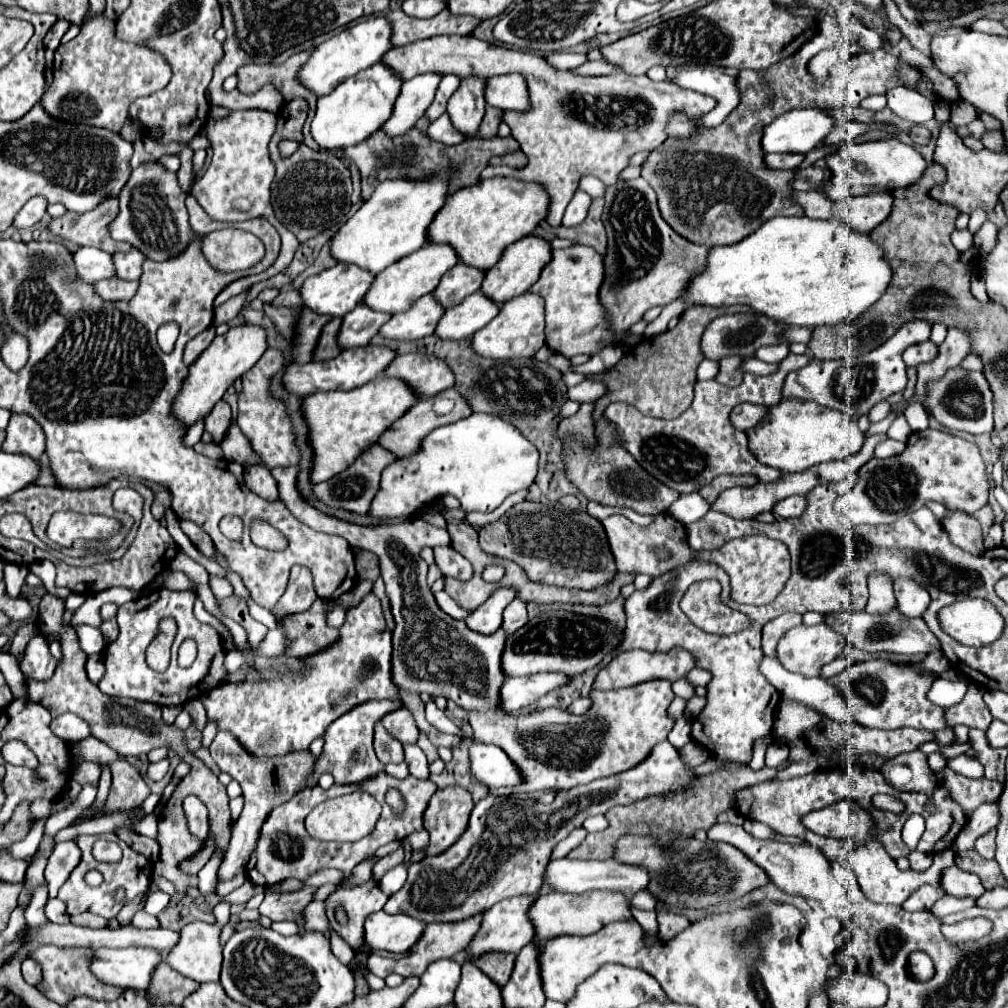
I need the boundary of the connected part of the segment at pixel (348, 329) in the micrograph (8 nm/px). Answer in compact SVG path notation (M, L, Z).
M359 303L353 311L349 311L343 317L343 325L339 331L339 343L343 345L343 349L367 345L371 341L371 337L375 337L379 333L379 329L391 317L393 315L389 315L389 313L375 311L375 309L367 307L365 303Z

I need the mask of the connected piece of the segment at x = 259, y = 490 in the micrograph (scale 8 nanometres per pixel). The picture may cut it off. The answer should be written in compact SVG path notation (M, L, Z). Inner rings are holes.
M249 467L245 469L245 483L251 491L255 491L257 495L265 497L265 499L277 499L277 485L275 479L271 477L269 471L263 471L259 467Z

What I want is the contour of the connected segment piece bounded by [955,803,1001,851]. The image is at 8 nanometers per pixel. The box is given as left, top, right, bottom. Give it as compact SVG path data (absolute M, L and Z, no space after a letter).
M983 803L983 807L977 807L973 811L973 815L967 821L967 827L963 827L963 831L959 833L959 837L955 839L955 849L957 851L965 851L965 849L973 849L975 841L985 835L989 829L995 829L999 825L999 805L997 803Z

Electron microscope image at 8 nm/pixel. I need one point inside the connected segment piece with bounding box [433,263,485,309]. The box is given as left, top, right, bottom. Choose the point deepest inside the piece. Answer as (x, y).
(462, 280)

